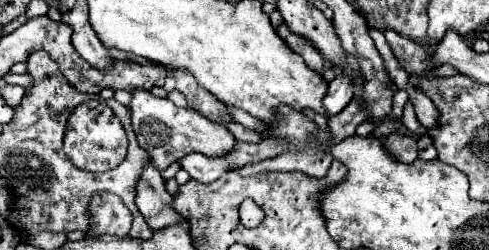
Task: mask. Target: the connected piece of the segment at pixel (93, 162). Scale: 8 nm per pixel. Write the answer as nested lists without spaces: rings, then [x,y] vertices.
[[[90,100],[80,104],[70,120],[68,120],[68,128],[66,128],[66,136],[64,136],[64,152],[68,154],[68,158],[90,172],[106,172],[114,166],[118,166],[124,156],[126,156],[126,132],[120,124],[120,120],[114,116],[114,112],[100,100]]]

